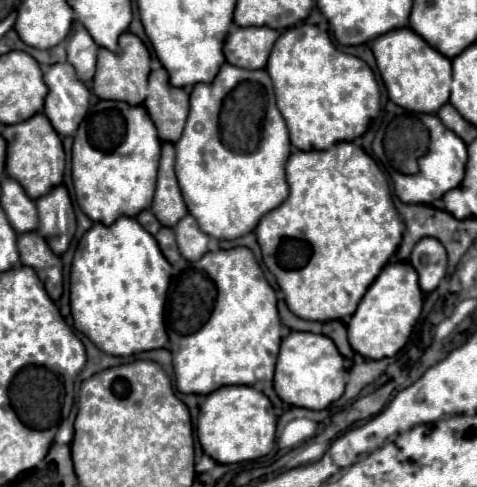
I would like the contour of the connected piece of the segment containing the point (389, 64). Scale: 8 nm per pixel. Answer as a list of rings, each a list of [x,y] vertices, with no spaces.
[[[410,27],[394,29],[372,41],[372,51],[378,63],[378,71],[388,89],[390,101],[416,113],[436,113],[438,107],[450,103],[452,95],[452,59],[438,55],[418,33]]]

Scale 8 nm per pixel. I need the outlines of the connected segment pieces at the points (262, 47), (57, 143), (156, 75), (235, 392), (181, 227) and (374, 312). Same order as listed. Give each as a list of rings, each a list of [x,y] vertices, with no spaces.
[[[232,27],[224,55],[228,63],[246,69],[264,69],[266,59],[278,39],[278,31],[270,27]]]
[[[38,113],[24,123],[6,125],[2,131],[2,137],[8,143],[6,173],[8,173],[8,177],[22,183],[22,187],[24,187],[26,195],[30,195],[30,199],[38,199],[38,197],[46,195],[52,187],[58,187],[62,183],[64,149],[62,149],[62,141],[60,141],[58,133],[50,127],[50,121],[46,119],[46,115]]]
[[[160,67],[150,73],[150,87],[144,107],[158,129],[160,141],[176,143],[188,117],[188,93],[168,83],[168,73]]]
[[[220,387],[202,403],[196,433],[204,453],[210,455],[216,463],[252,461],[272,451],[276,437],[276,413],[270,399],[254,387]]]
[[[186,215],[184,219],[178,221],[174,227],[176,243],[184,259],[188,261],[198,261],[206,251],[208,251],[208,235],[200,231],[196,219],[192,215]]]
[[[388,263],[376,281],[362,297],[356,313],[346,323],[350,347],[366,359],[394,357],[406,343],[422,313],[422,291],[418,287],[418,275],[410,263]]]

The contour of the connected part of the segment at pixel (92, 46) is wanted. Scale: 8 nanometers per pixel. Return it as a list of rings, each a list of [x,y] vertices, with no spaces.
[[[86,29],[76,31],[70,37],[70,41],[66,45],[66,53],[68,53],[68,63],[74,67],[78,79],[90,81],[96,71],[98,45],[94,43],[94,39],[90,39],[90,33]]]

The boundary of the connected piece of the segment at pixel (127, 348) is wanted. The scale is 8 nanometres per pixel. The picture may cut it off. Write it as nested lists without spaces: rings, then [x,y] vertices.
[[[122,217],[112,225],[96,223],[80,239],[70,271],[70,307],[74,327],[84,333],[100,351],[116,357],[130,357],[142,351],[162,349],[168,343],[164,327],[164,301],[170,285],[170,263],[162,255],[156,239],[132,217]]]

